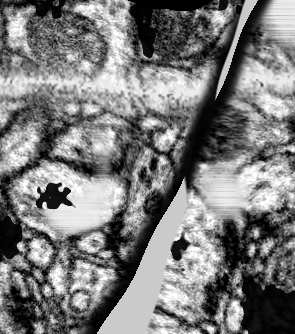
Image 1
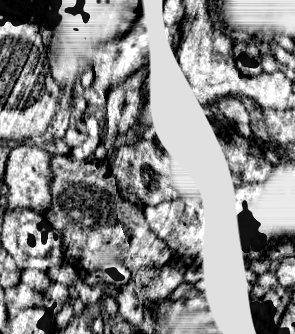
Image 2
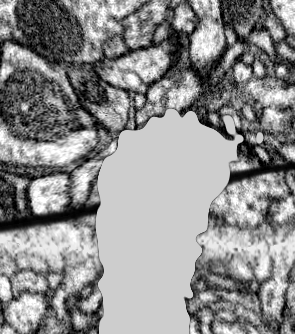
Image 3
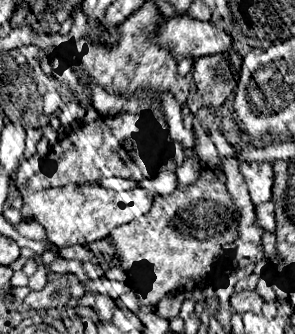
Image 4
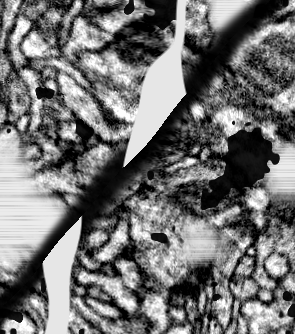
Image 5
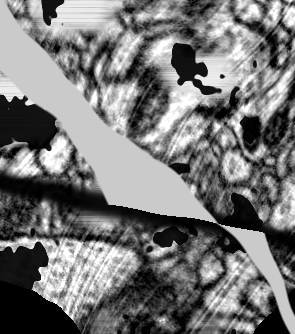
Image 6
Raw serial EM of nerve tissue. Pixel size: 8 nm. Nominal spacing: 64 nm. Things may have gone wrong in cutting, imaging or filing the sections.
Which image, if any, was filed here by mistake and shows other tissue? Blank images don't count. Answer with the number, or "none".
6

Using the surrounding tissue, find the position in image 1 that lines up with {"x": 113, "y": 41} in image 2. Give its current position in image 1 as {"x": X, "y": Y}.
{"x": 8, "y": 127}

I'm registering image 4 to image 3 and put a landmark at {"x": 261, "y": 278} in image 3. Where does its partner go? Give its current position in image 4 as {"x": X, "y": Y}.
{"x": 21, "y": 291}

